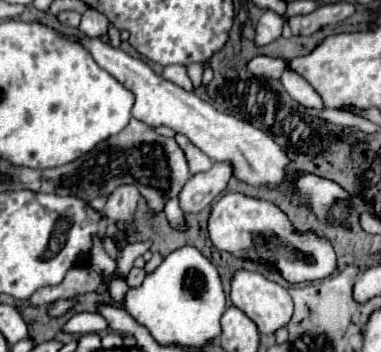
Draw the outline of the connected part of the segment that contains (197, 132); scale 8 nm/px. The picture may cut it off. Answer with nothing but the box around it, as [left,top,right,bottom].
[86,39,288,187]

